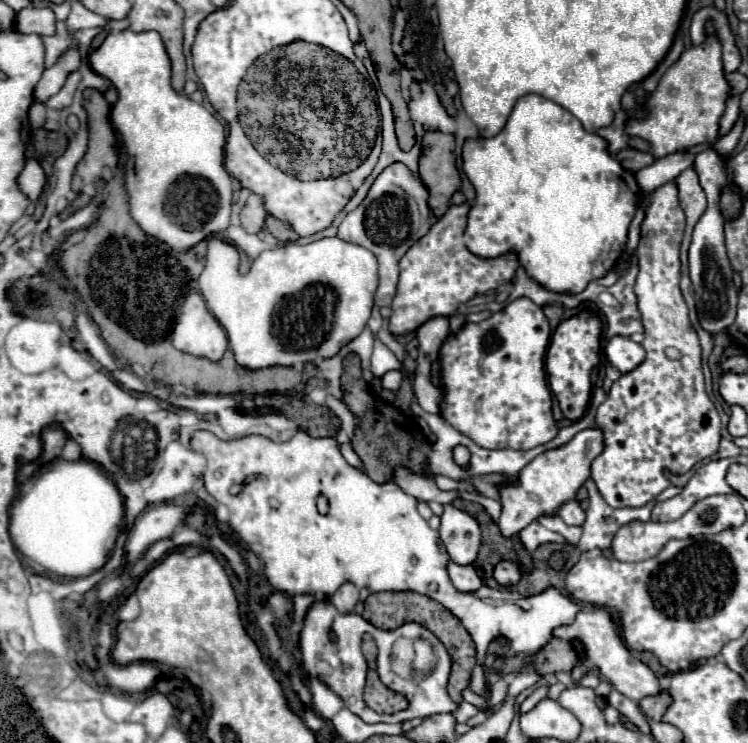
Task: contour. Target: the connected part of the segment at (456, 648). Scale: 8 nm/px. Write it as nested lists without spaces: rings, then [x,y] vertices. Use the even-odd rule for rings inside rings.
[[[412,591],[372,593],[372,595],[366,599],[366,607],[364,607],[362,617],[364,617],[366,621],[370,621],[372,625],[376,625],[376,627],[380,627],[380,629],[388,629],[388,631],[400,627],[400,625],[406,623],[406,621],[416,621],[416,623],[428,627],[428,629],[448,647],[448,653],[450,653],[452,659],[454,659],[448,691],[450,691],[450,697],[452,697],[456,703],[462,703],[462,691],[470,687],[470,675],[472,675],[472,669],[474,669],[474,665],[476,665],[476,649],[474,649],[472,637],[470,637],[468,631],[462,627],[462,623],[460,623],[458,617],[454,617],[448,609],[444,609],[444,605],[432,601],[430,597],[420,595],[420,593],[412,593]]]

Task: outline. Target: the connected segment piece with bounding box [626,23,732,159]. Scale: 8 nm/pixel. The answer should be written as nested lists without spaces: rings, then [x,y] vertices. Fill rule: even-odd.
[[[708,23],[704,45],[684,51],[680,59],[664,73],[658,89],[648,97],[650,117],[640,123],[630,119],[626,133],[646,139],[652,145],[652,155],[656,159],[700,143],[712,143],[718,139],[720,117],[726,111],[726,101],[730,95],[732,87],[722,71],[722,45],[716,37],[714,25]]]

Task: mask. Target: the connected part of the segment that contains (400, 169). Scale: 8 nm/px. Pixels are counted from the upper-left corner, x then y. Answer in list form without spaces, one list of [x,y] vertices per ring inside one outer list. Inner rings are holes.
[[[404,163],[388,165],[370,187],[366,199],[350,211],[338,227],[338,237],[370,249],[380,265],[380,287],[374,295],[378,307],[390,305],[398,285],[398,261],[430,229],[428,187]]]

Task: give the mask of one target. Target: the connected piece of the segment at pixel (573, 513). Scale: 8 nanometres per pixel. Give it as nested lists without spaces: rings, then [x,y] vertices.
[[[576,499],[560,505],[560,509],[556,513],[566,525],[582,525],[584,523],[584,509],[580,507],[580,503]]]

